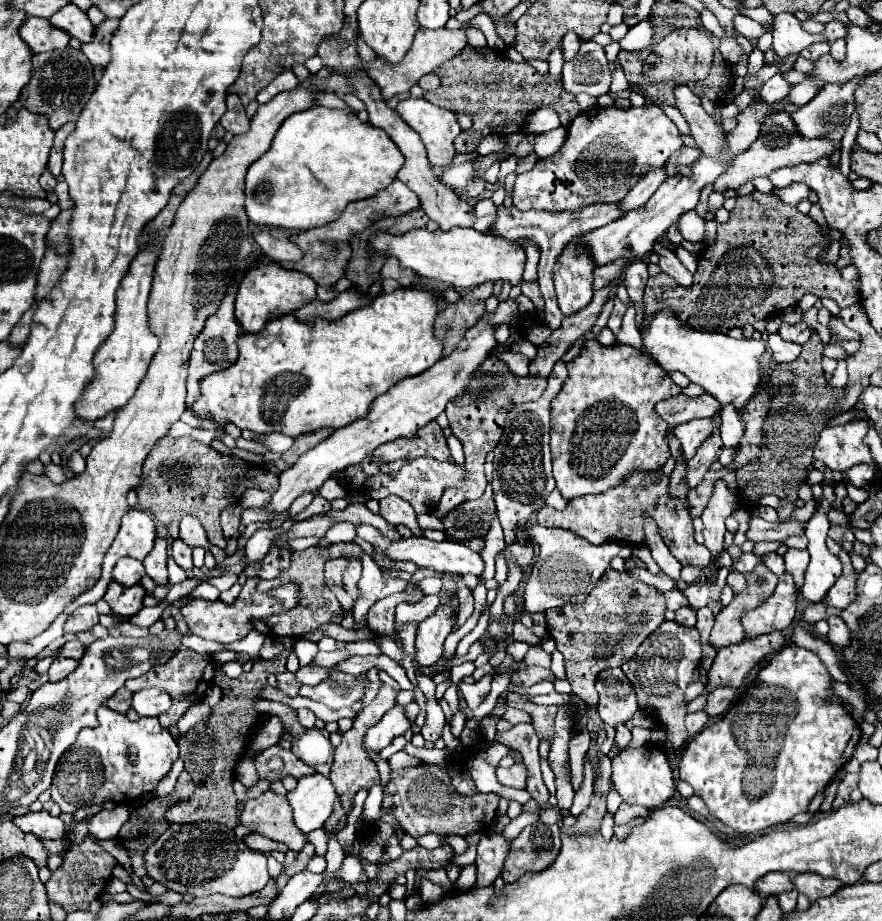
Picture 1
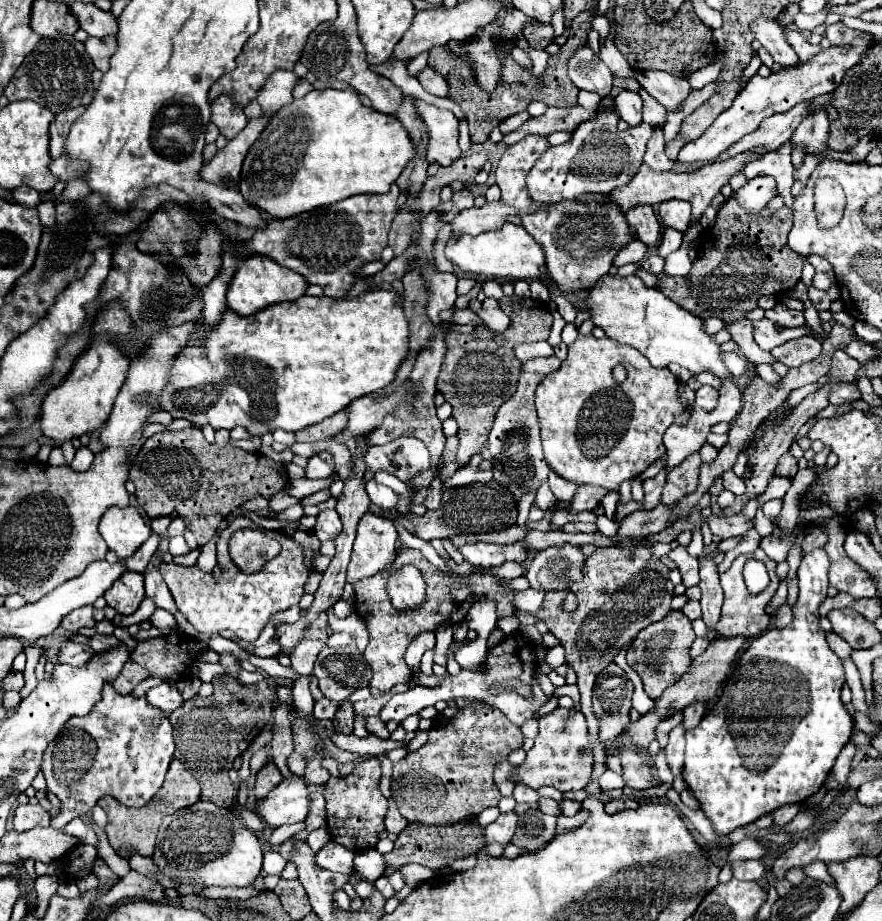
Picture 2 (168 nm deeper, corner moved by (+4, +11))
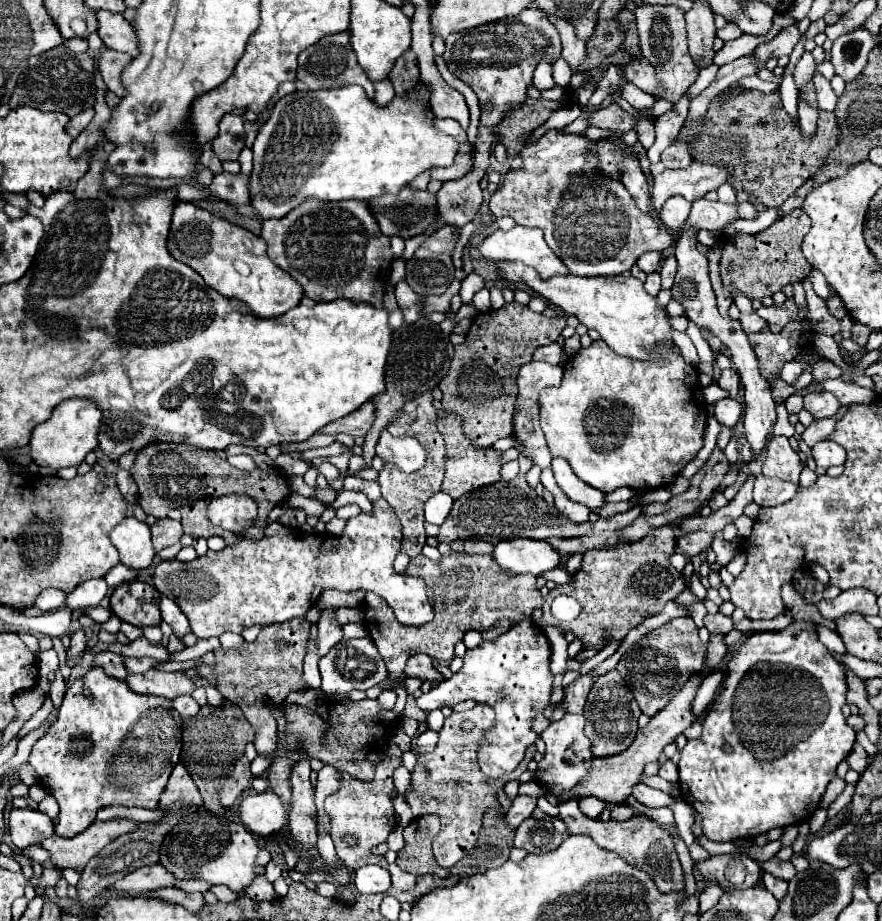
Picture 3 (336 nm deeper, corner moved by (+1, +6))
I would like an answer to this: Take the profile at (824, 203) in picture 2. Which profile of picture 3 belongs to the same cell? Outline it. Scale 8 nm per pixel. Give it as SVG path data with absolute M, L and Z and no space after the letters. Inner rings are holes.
M795 209L783 218L776 220L770 228L758 234L732 234L722 240L720 276L722 284L734 296L736 292L748 296L750 300L764 300L780 292L792 280L804 280L812 266L806 262L800 250L800 242L811 227L809 216L801 209Z

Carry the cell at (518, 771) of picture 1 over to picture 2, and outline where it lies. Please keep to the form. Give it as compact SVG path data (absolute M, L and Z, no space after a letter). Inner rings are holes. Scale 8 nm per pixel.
M557 707L553 713L539 719L539 735L535 739L533 749L527 753L523 765L515 767L517 781L539 789L543 785L555 787L561 793L579 791L591 781L593 771L593 745L587 737L587 723L581 711L577 709L561 709ZM549 723L549 725L547 725Z

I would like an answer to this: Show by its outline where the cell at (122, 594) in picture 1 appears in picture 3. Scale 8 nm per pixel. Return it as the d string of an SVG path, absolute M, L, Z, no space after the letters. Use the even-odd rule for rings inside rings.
M134 580L114 588L110 596L110 608L120 620L142 628L162 622L158 598L160 594L154 590L154 586Z

